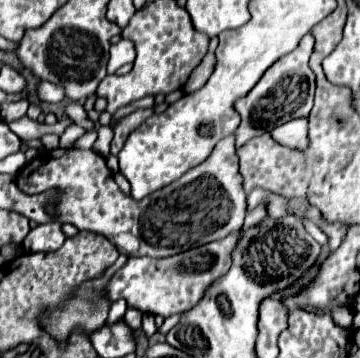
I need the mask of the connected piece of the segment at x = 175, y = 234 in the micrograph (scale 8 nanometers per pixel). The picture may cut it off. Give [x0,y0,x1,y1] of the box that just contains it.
[16,136,246,258]

